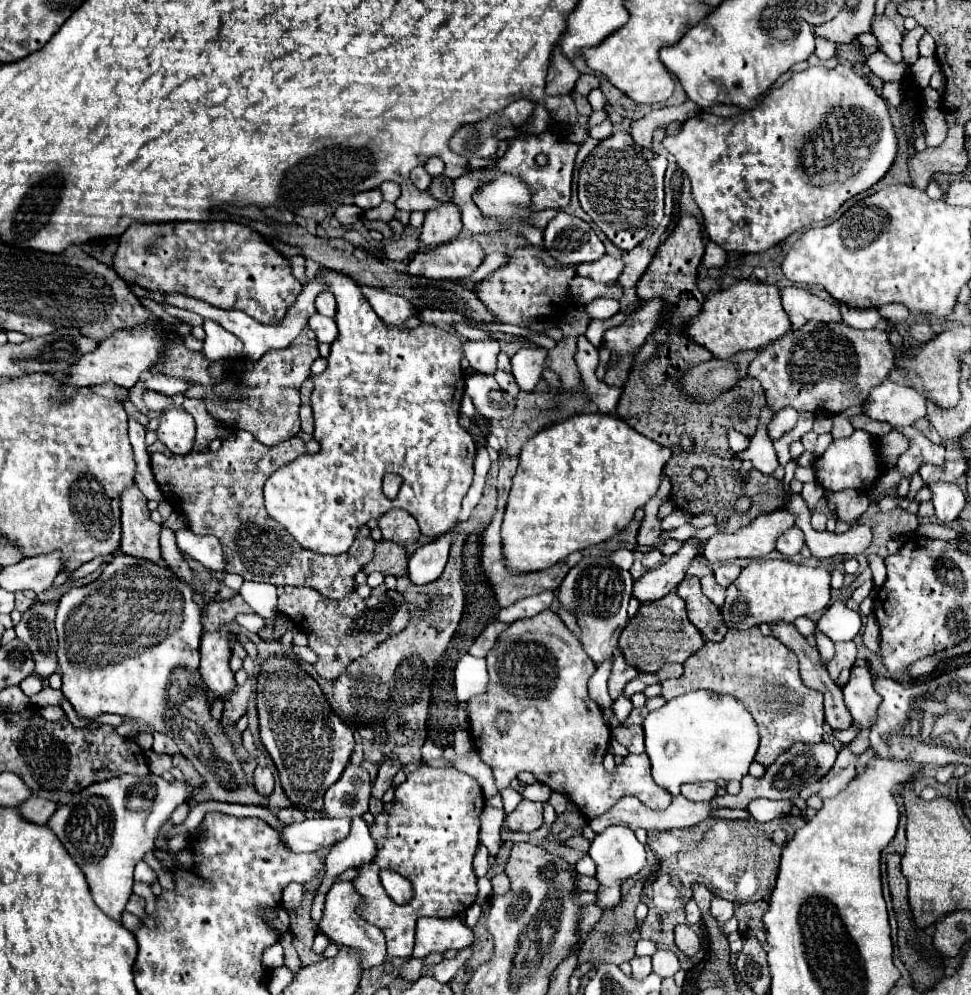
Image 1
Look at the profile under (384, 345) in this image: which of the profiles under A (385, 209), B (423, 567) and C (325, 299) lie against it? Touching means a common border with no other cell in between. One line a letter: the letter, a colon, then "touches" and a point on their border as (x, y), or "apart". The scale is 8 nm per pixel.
A: apart
B: touches (441, 535)
C: touches (335, 301)

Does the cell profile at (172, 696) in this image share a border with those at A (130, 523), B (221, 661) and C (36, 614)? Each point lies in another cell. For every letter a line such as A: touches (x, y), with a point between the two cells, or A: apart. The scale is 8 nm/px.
A: touches (139, 557)
B: touches (199, 661)
C: touches (56, 637)

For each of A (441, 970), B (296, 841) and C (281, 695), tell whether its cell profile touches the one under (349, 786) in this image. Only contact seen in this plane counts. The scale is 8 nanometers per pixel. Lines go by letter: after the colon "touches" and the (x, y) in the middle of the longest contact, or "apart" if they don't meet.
A: apart
B: touches (330, 818)
C: touches (326, 790)

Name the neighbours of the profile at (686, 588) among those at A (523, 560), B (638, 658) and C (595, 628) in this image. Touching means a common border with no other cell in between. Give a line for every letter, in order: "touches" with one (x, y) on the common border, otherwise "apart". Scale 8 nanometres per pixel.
A: apart
B: touches (687, 616)
C: apart

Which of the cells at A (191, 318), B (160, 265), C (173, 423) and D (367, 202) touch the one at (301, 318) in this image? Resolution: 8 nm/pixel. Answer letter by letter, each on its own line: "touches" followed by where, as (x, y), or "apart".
A: touches (186, 309)
B: touches (236, 308)
C: apart
D: apart

